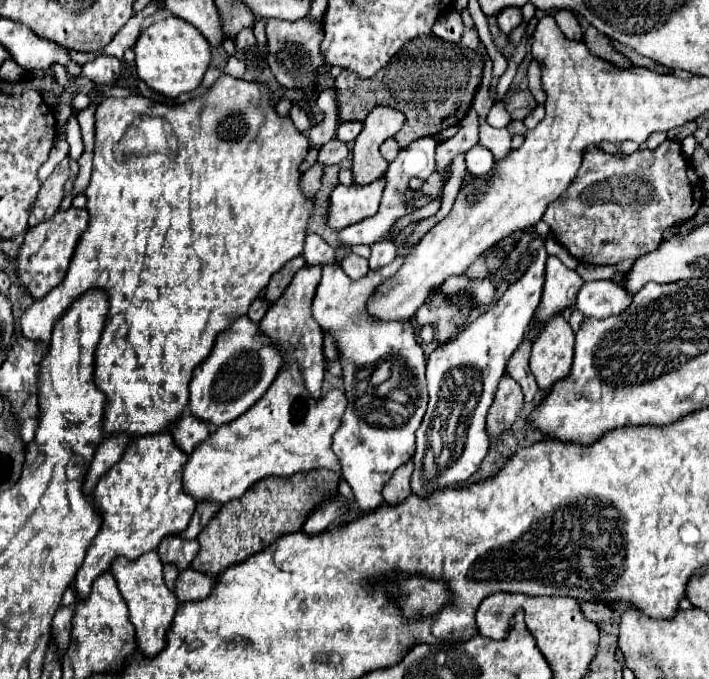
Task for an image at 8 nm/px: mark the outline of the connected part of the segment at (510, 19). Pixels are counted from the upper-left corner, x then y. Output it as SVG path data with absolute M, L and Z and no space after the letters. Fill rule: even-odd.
M508 6L498 14L498 26L504 34L510 34L512 28L516 28L522 22L522 10L518 6Z

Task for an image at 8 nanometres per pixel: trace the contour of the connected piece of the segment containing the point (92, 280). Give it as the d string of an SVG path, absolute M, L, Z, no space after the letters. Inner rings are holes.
M220 76L206 94L192 98L180 106L168 106L168 104L160 104L154 102L150 98L144 96L128 96L128 98L104 98L96 110L96 146L94 146L94 168L92 168L92 180L86 188L86 198L88 198L88 212L90 212L90 224L88 230L82 234L80 238L80 246L76 246L76 254L72 256L72 266L68 270L68 274L64 276L64 280L50 290L50 294L46 294L40 300L34 300L34 304L24 312L24 320L20 316L20 328L24 328L24 336L32 338L32 340L42 340L48 342L50 334L52 334L52 326L54 322L60 318L60 314L72 304L72 300L76 300L76 296L84 294L90 288L104 288L110 296L110 312L108 312L108 322L106 328L102 332L102 338L98 342L96 348L96 370L94 370L94 382L96 386L106 394L108 404L104 410L104 430L106 434L112 434L112 430L132 430L132 434L142 436L142 434L150 434L150 432L160 432L164 430L164 426L168 426L168 422L172 422L172 418L180 418L184 406L188 404L188 384L192 378L192 370L206 358L206 354L210 354L216 334L226 330L234 318L242 316L248 312L248 306L252 304L254 298L260 296L260 292L266 288L266 284L270 282L270 276L274 272L278 272L288 260L292 260L294 256L302 254L304 250L304 238L306 238L306 228L314 216L314 196L306 196L302 192L300 180L302 180L302 170L300 164L304 162L308 154L308 138L294 126L290 116L280 116L276 112L276 106L272 104L272 90L268 84L264 82L250 82L250 80L240 80L234 76ZM268 98L268 114L262 114L262 100ZM146 114L156 114L160 118L164 118L170 126L172 126L172 134L178 138L178 156L174 162L170 164L156 164L152 160L142 160L142 158L128 158L124 164L116 162L114 158L114 144L122 138L124 130L138 118L146 116ZM228 118L238 118L240 122L244 122L246 132L238 138L238 140L224 140L220 136L222 130L222 122Z

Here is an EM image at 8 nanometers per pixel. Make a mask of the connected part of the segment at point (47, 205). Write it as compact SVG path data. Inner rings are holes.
M66 156L50 174L50 178L42 184L38 198L32 206L32 218L28 220L28 226L36 226L48 218L54 216L56 208L62 202L62 192L64 192L64 184L70 178L70 156Z

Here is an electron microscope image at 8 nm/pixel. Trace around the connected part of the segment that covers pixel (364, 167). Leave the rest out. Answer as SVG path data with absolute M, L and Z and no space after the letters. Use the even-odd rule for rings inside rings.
M376 106L370 110L368 118L362 122L362 132L354 144L354 184L368 184L384 176L388 162L380 156L378 148L386 138L392 138L402 130L406 118L400 110Z

